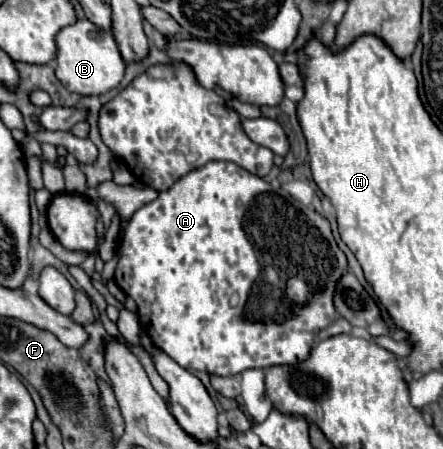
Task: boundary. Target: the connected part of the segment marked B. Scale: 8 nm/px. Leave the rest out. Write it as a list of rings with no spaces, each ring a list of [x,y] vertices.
[[[79,20],[77,24],[63,28],[57,34],[57,48],[59,52],[55,58],[57,62],[55,72],[61,84],[65,84],[65,88],[69,88],[71,92],[77,92],[83,96],[99,96],[117,88],[119,82],[123,80],[125,62],[119,54],[113,34],[97,28],[89,20]]]

